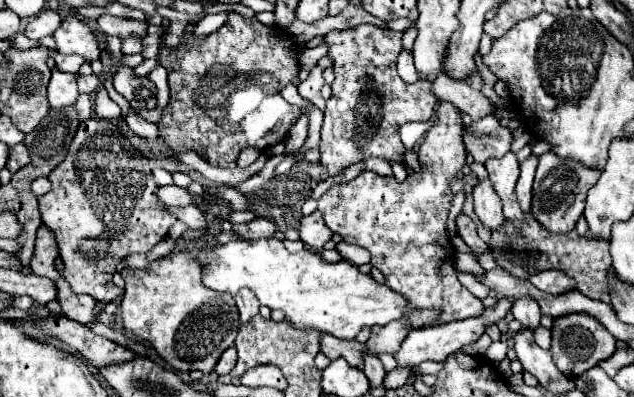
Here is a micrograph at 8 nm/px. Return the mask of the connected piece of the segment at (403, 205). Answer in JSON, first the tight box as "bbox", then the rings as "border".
{"bbox":[317,102,485,324],"border":[[[441,102],[439,122],[423,136],[419,146],[419,172],[397,182],[393,176],[363,170],[345,184],[333,184],[319,198],[317,208],[325,224],[345,242],[371,252],[371,264],[383,272],[385,284],[401,294],[409,308],[437,308],[441,314],[433,324],[481,316],[485,310],[483,302],[457,280],[457,252],[447,234],[447,216],[453,200],[451,182],[467,164],[461,134],[459,110],[453,104]]]}

